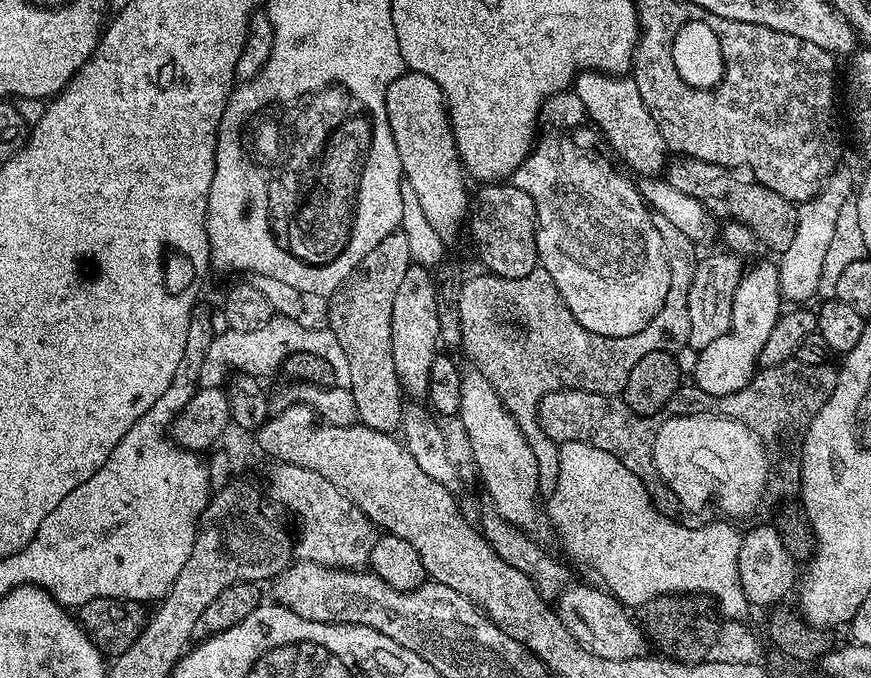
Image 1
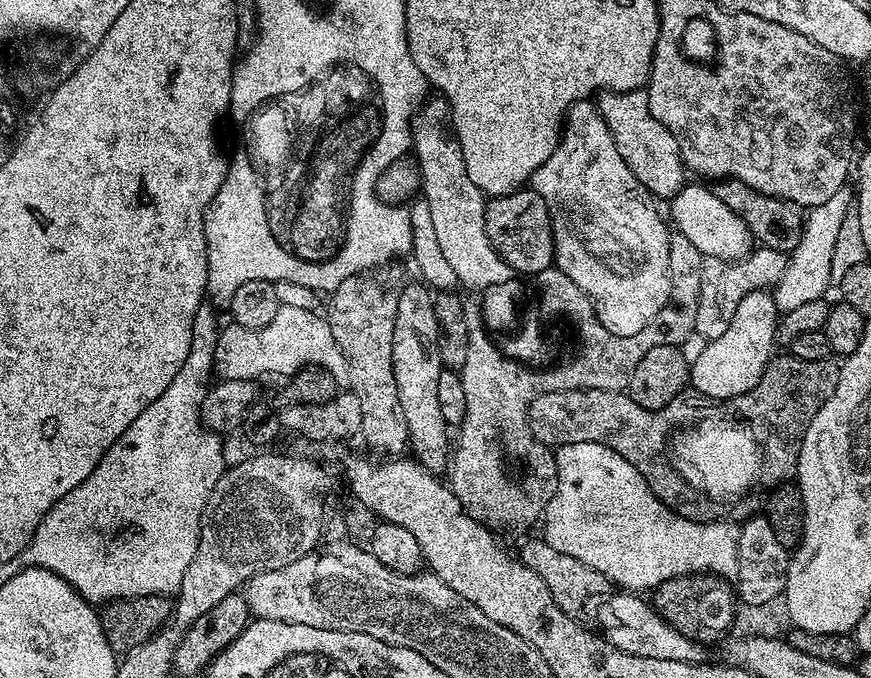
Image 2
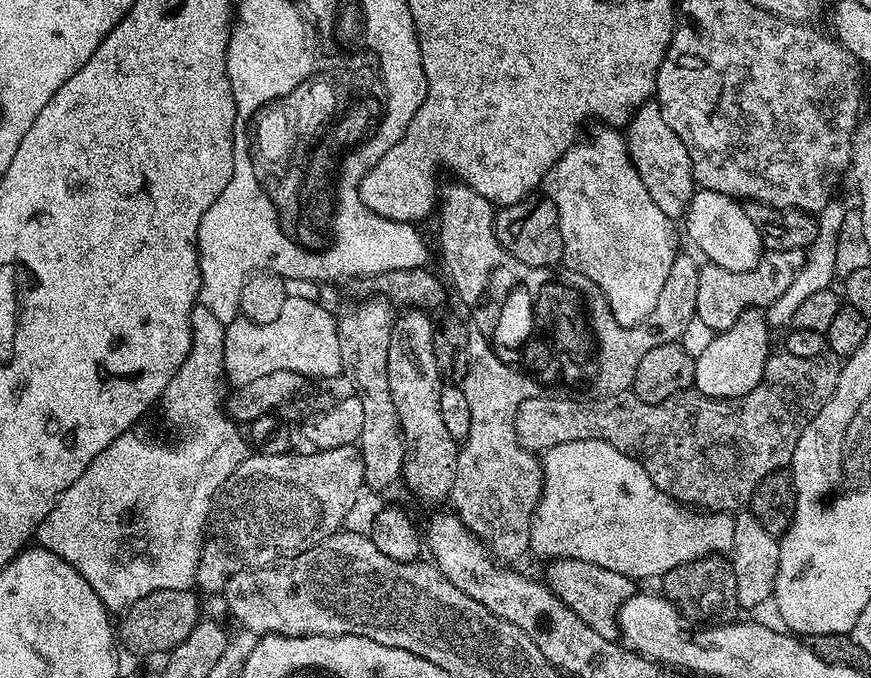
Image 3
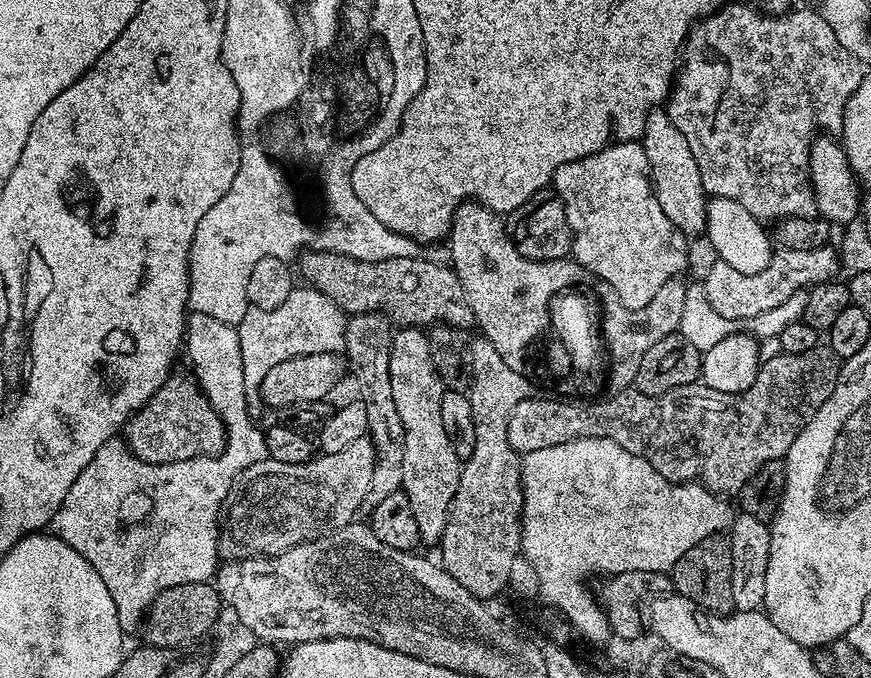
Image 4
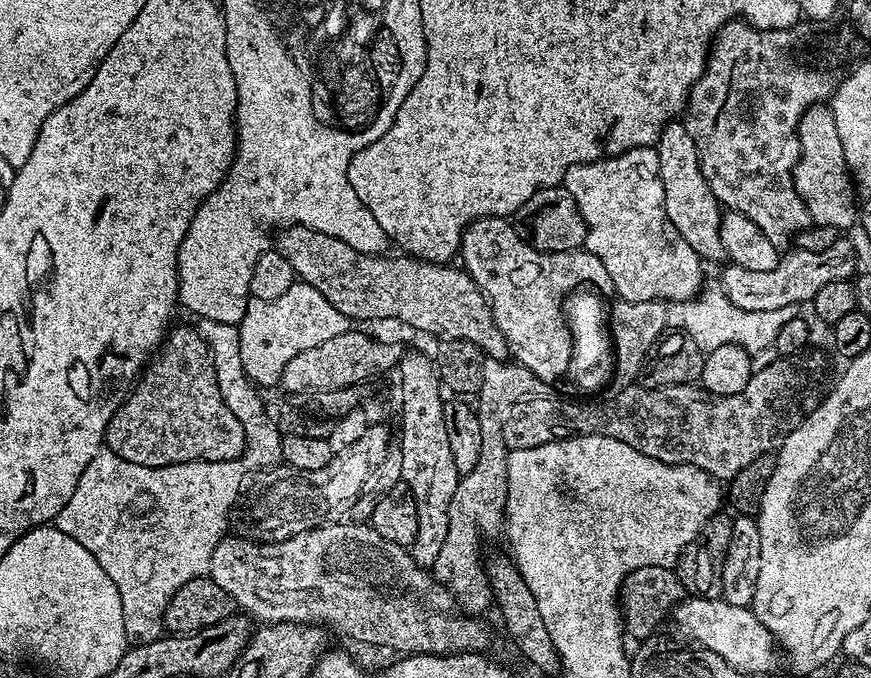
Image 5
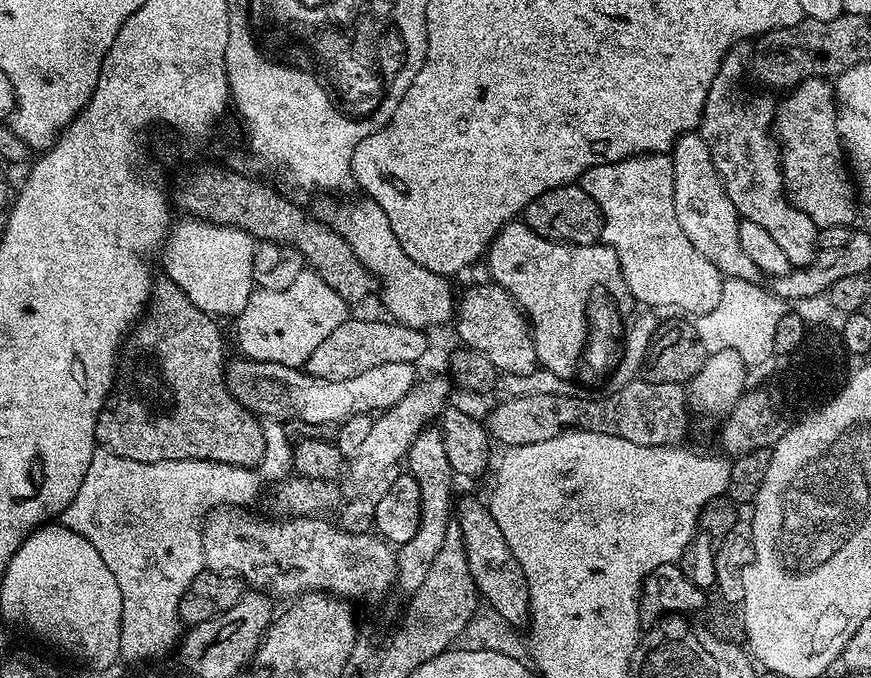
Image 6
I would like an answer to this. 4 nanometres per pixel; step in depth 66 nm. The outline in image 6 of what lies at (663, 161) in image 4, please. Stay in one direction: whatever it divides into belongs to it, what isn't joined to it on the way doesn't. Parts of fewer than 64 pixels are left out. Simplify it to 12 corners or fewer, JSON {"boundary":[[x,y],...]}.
{"boundary":[[693,130],[670,155],[674,214],[725,278],[762,273],[738,242],[740,215]]}

